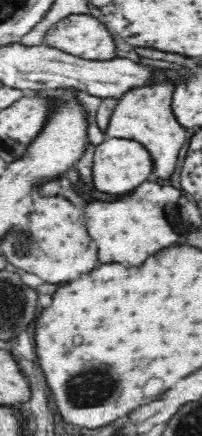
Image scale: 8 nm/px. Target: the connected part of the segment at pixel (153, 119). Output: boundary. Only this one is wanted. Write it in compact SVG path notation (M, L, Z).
M174 84L134 87L129 90L119 98L104 133L108 139L130 139L146 147L152 157L152 174L156 180L165 180L172 176L178 152L186 142L186 129L180 125L172 112L172 92L174 92Z

